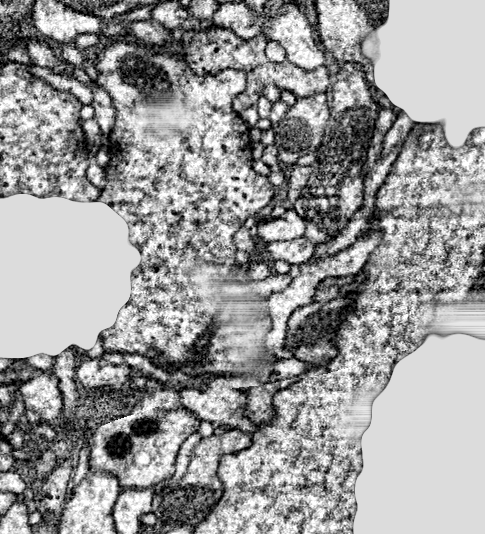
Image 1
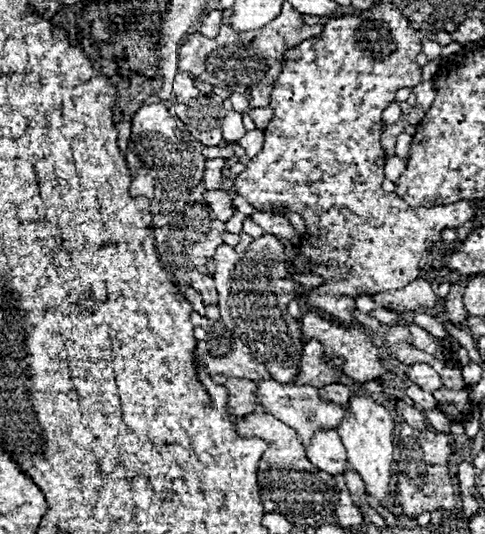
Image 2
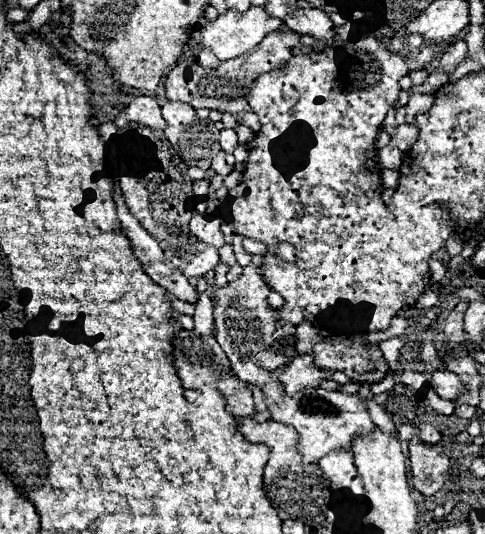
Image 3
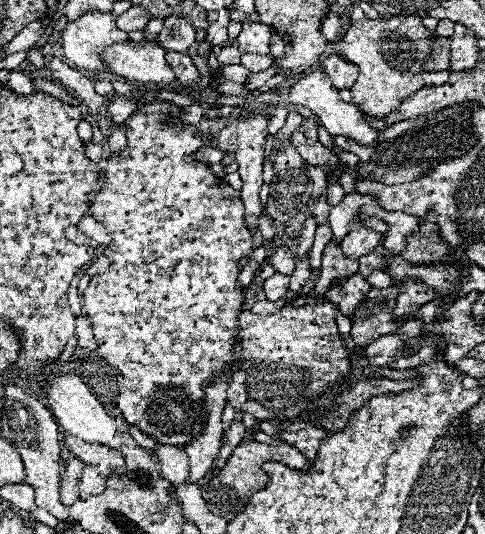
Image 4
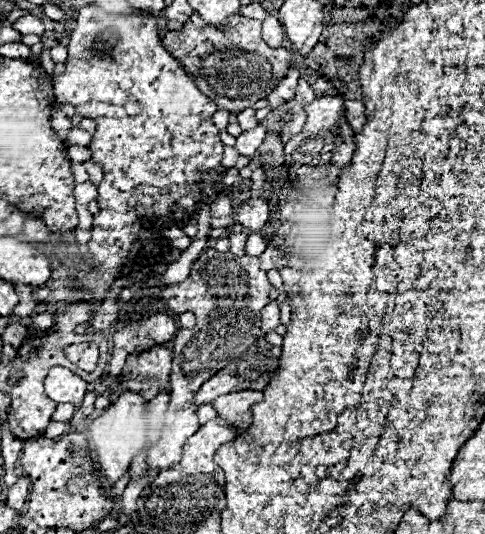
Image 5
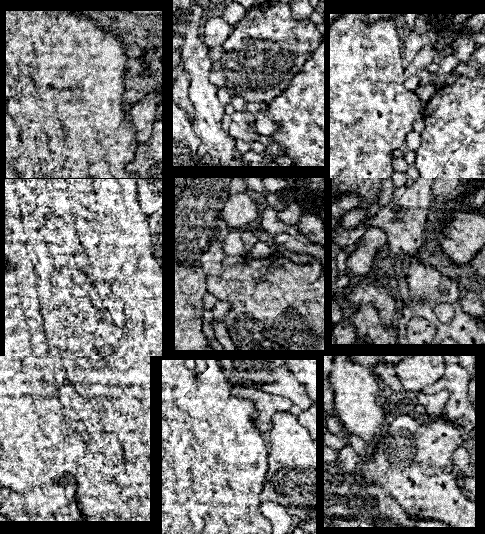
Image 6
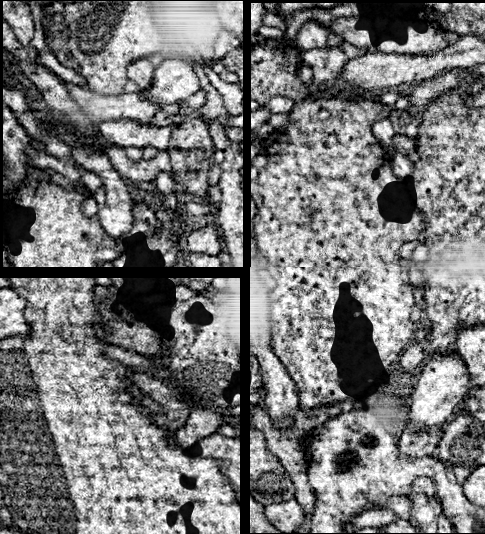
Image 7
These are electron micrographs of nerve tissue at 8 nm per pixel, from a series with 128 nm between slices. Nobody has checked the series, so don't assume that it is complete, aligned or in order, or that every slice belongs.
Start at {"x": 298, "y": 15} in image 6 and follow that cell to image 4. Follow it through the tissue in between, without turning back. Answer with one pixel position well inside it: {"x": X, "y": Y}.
{"x": 135, "y": 19}

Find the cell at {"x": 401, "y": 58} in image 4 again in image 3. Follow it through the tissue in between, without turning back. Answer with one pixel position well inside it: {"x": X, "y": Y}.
{"x": 141, "y": 32}

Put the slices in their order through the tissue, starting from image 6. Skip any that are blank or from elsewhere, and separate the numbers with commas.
6, 5, 2, 3, 1, 7, 4

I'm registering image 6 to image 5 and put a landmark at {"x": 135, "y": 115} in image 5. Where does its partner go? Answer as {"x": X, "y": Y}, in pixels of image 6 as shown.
{"x": 343, "y": 138}

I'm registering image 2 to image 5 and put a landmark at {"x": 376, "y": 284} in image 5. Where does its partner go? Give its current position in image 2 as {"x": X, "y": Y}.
{"x": 109, "y": 296}

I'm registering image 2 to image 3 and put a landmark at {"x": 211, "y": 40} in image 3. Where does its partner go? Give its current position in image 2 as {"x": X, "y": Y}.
{"x": 218, "y": 19}

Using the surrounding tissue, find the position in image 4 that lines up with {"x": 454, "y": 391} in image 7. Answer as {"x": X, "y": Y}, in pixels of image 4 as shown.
{"x": 41, "y": 377}

